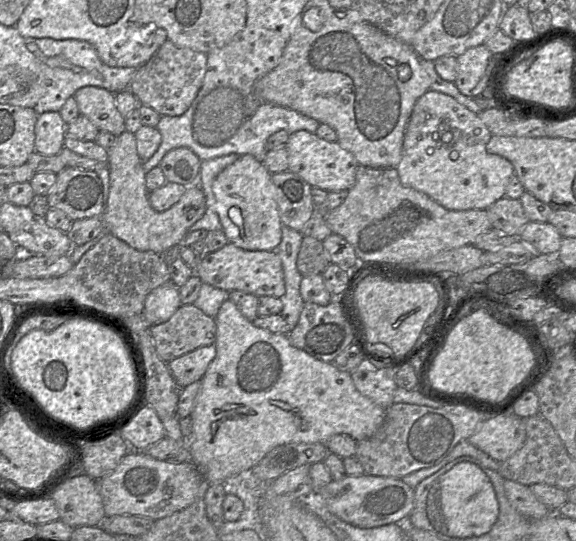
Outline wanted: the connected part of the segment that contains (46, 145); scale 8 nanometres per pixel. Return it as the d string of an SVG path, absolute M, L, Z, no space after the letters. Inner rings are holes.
M45 112L39 115L35 126L35 152L53 156L64 148L68 124L60 112Z

